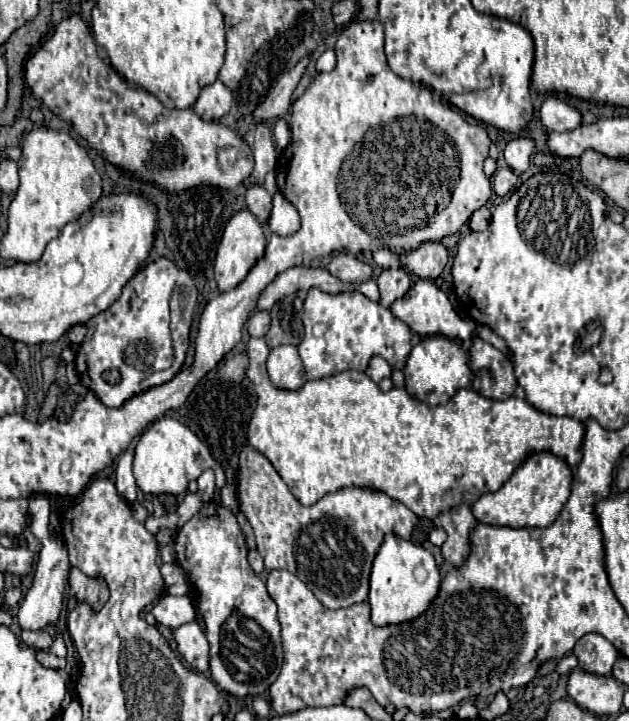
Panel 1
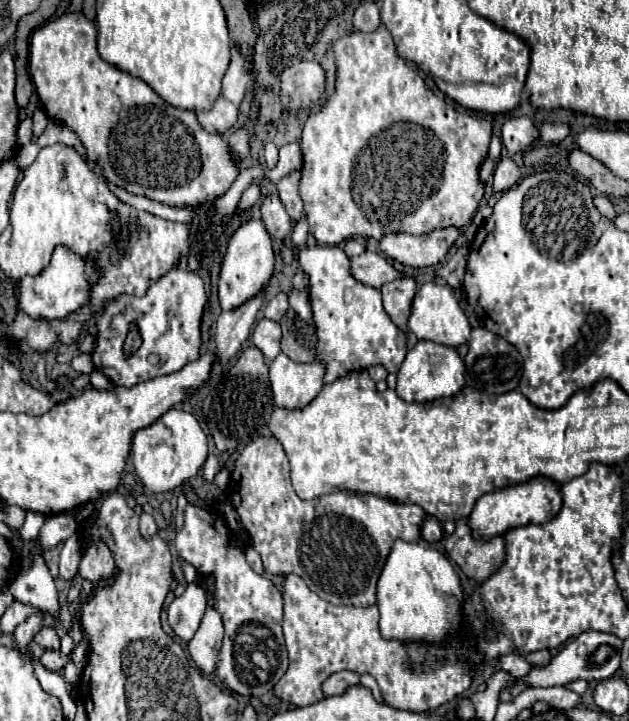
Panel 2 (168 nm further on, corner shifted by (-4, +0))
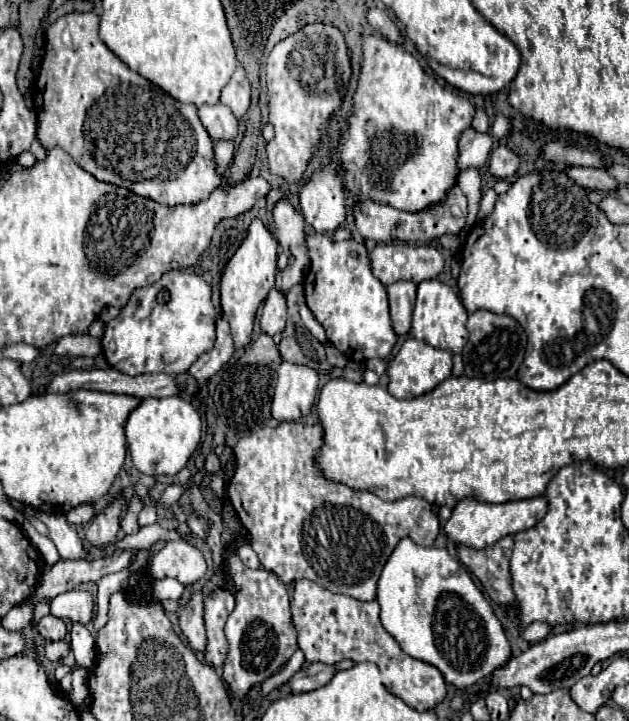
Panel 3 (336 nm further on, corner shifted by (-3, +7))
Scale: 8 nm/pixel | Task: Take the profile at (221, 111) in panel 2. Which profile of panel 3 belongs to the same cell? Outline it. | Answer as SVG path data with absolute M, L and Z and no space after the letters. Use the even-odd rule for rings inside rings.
M213 104L213 106L201 106L199 108L199 120L203 122L205 130L213 140L223 138L235 138L237 136L237 118L233 116L229 106Z

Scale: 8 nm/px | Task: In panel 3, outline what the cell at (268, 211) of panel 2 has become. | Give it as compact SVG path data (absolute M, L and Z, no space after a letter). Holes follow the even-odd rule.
M279 200L273 206L273 222L275 222L275 238L281 250L289 256L287 268L277 272L275 290L287 294L295 284L303 282L309 270L309 258L305 246L305 220L301 212L297 212L287 200Z

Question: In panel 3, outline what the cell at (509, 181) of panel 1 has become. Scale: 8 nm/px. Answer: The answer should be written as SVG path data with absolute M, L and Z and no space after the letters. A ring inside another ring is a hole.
M505 144L497 146L491 156L489 156L489 172L495 178L509 178L519 170L519 156L515 152L511 152Z

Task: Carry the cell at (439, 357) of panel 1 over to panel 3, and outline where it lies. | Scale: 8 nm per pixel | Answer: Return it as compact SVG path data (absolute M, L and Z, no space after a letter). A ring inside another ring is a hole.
M407 338L393 362L389 364L389 392L395 398L415 398L425 392L431 392L439 382L447 380L451 376L451 362L453 354L449 350L433 348L423 340L417 338Z

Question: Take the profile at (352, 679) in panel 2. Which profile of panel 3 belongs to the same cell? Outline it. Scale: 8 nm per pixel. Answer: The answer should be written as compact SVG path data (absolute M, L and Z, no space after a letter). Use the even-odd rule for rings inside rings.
M311 664L311 666L303 666L291 680L291 688L293 692L311 692L317 688L323 688L325 684L331 682L331 678L337 674L335 666L329 664Z

